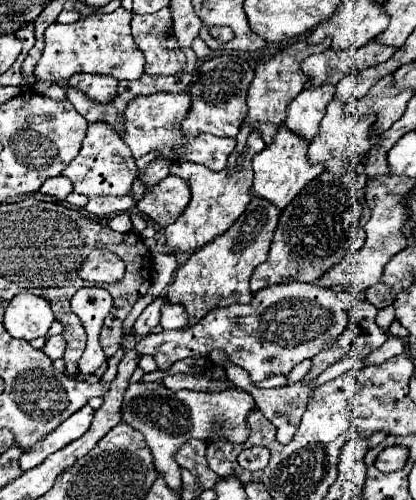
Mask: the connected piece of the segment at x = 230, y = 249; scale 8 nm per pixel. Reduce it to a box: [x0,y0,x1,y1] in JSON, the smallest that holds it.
[167,199,283,325]

